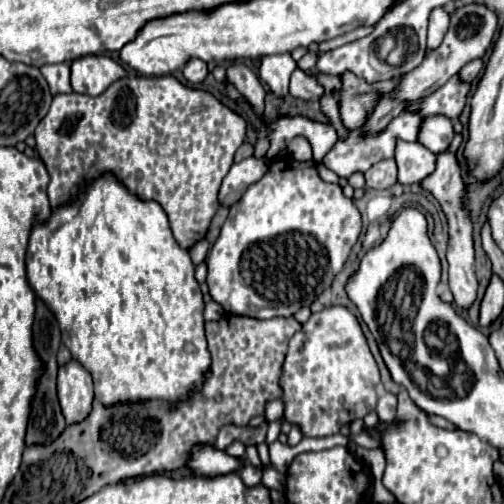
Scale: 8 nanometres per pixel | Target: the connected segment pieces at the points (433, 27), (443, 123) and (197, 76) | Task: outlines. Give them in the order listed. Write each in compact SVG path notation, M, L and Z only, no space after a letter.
M443 8L433 10L433 14L429 18L429 36L427 36L429 50L435 50L441 44L447 28L449 28L449 14Z
M435 114L435 116L423 118L417 140L425 148L429 148L433 154L441 154L441 152L445 152L445 148L453 140L453 136L455 134L453 134L453 126L451 126L449 118L441 116L441 114Z
M195 58L195 60L189 60L187 66L183 68L183 76L191 82L191 84L199 84L207 78L209 74L209 68L207 68L207 62Z

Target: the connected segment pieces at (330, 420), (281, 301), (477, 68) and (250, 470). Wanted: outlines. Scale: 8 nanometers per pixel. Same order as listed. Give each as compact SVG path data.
M345 306L323 308L311 314L289 342L281 376L285 418L291 424L299 424L305 436L337 434L343 424L363 418L375 408L377 382L379 368L355 314Z
M279 158L275 162L271 162L267 174L251 184L247 188L247 192L243 194L243 198L231 206L229 210L229 218L225 220L223 228L221 228L221 234L217 238L217 242L211 246L209 254L207 254L207 268L209 268L209 274L207 274L207 286L209 286L209 294L215 302L219 302L225 312L229 314L235 314L235 316L251 316L251 318L275 318L275 316L293 316L301 306L309 306L325 288L331 286L333 278L341 272L351 248L355 246L357 238L361 234L361 214L359 210L355 208L353 200L351 198L345 198L343 192L341 192L341 186L339 184L327 184L319 178L317 174L317 166L315 162L297 162L293 158Z
M473 60L473 62L465 64L465 66L459 70L459 80L465 82L465 84L473 84L473 82L479 78L481 70L483 70L483 60Z
M247 464L247 466L241 470L239 476L241 476L241 480L243 480L245 486L257 486L257 484L261 484L261 470L255 468L253 464Z

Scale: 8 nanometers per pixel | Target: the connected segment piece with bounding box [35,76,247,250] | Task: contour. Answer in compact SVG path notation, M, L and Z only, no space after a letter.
M139 76L139 78L121 78L117 82L113 82L101 96L93 98L93 96L87 96L87 94L57 94L53 98L53 104L47 112L47 116L39 122L37 130L35 130L35 140L37 140L37 154L39 158L43 160L47 172L49 172L49 188L47 188L47 194L49 194L49 204L51 208L59 208L71 200L75 200L87 186L89 180L95 180L103 174L113 174L131 194L135 194L139 200L155 200L157 204L161 204L161 208L165 210L165 214L169 216L169 224L171 224L171 230L173 230L173 236L177 240L177 244L185 250L189 250L195 242L203 240L205 234L207 234L207 228L209 228L209 222L211 218L215 216L217 208L219 208L219 202L217 202L217 190L219 190L219 182L225 178L227 170L231 168L233 164L233 154L235 150L241 146L243 138L245 138L245 120L241 116L237 116L235 112L231 112L227 106L223 106L213 94L209 92L203 92L203 90L195 90L195 88L189 88L189 86L183 86L175 76L159 76L159 78L145 78L145 76Z

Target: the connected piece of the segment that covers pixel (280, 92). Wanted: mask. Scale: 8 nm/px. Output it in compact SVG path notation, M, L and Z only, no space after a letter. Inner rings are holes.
M275 54L275 56L263 56L259 64L259 80L263 80L275 96L285 96L289 92L289 78L293 70L297 68L297 62L291 58L291 54Z

